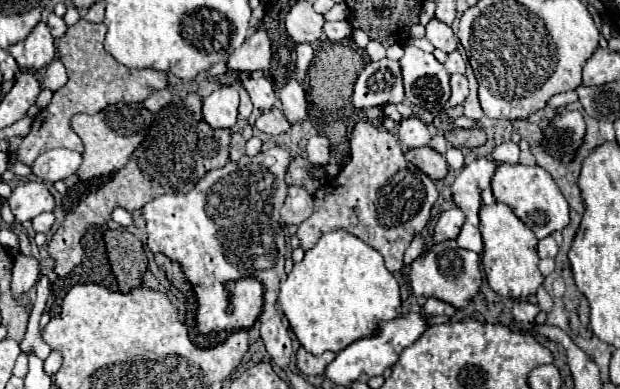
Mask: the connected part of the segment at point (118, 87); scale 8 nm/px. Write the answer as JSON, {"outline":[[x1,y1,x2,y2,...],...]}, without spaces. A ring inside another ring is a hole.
{"outline":[[80,18,58,40,56,48,58,48,58,54,60,54,60,62,66,66,68,82,60,90,54,92,50,104,44,110,40,110,40,114,34,118,30,134,22,138,22,144,18,148,18,160,20,162,32,164,36,160,36,156,44,154,46,150,60,148,60,146,82,152,82,148,84,148,82,140,70,128,70,118,74,114,78,114,78,112,96,114,96,112,104,110,106,106,118,104,118,102,142,102,154,90,166,88,168,80,166,80,164,72,158,72,158,70,152,70,152,68,130,70,124,64,120,64,118,60,114,60,102,48,104,36,106,36,104,24,92,24,92,22,86,22,84,18]]}

